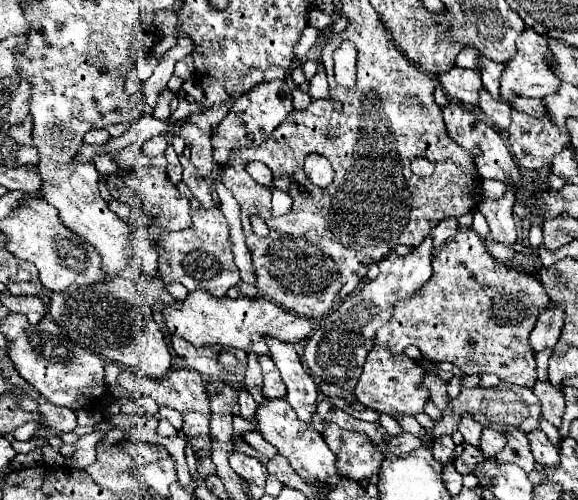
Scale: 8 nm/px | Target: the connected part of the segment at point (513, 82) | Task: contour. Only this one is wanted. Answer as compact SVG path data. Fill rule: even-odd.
M524 30L516 40L516 56L504 64L504 72L500 78L500 96L504 96L506 100L512 100L516 96L544 98L548 94L556 94L556 90L560 88L560 80L552 74L544 58L550 58L546 40L534 30Z

